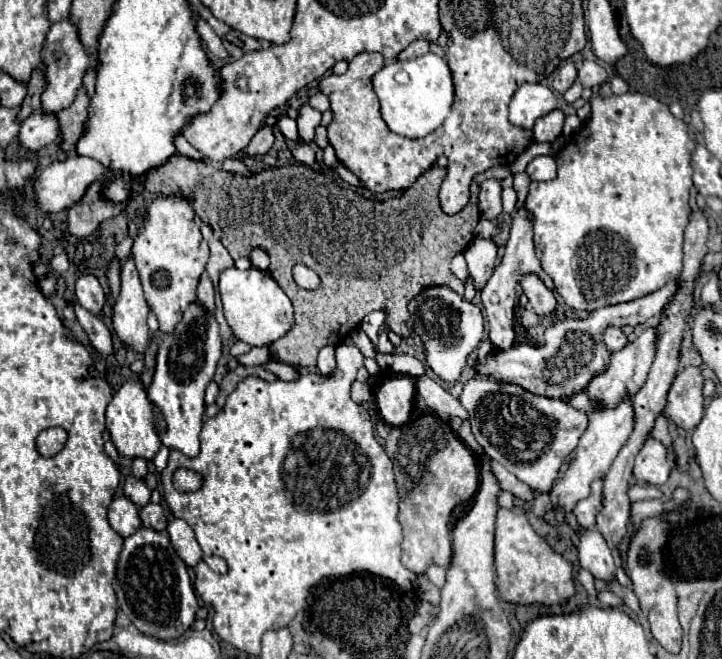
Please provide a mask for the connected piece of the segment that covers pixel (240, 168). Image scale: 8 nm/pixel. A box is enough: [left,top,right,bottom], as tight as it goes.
[222,158,248,176]

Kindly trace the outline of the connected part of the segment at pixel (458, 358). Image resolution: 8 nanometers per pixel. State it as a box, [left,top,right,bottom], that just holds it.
[408,288,484,384]

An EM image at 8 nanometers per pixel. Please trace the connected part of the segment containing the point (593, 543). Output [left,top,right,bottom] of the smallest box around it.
[578,528,616,582]

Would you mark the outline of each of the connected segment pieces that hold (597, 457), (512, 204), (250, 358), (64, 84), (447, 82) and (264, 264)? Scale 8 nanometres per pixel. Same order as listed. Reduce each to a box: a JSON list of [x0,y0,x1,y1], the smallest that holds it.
[[550,392,634,512],[502,188,516,212],[230,346,274,370],[42,18,98,112],[372,52,454,138],[250,248,270,270]]

